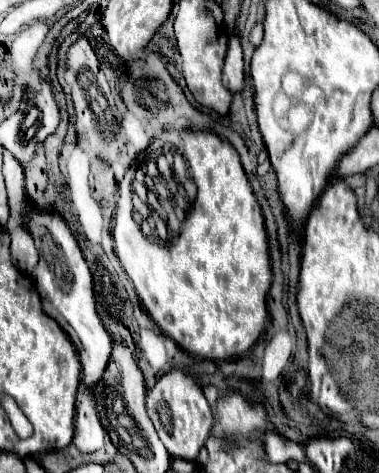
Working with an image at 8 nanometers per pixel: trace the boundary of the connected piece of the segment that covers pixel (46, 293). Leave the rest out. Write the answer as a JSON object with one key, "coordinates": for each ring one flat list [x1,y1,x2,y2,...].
{"coordinates":[[32,211,28,219,28,231,34,237,38,249,38,265,34,269,34,281,40,291,44,311,50,317,54,317,72,339,82,363,82,383,88,389,92,389,102,379,112,353,112,337,108,335,96,313,92,273,84,261,84,255,74,235,70,233,62,217]]}

